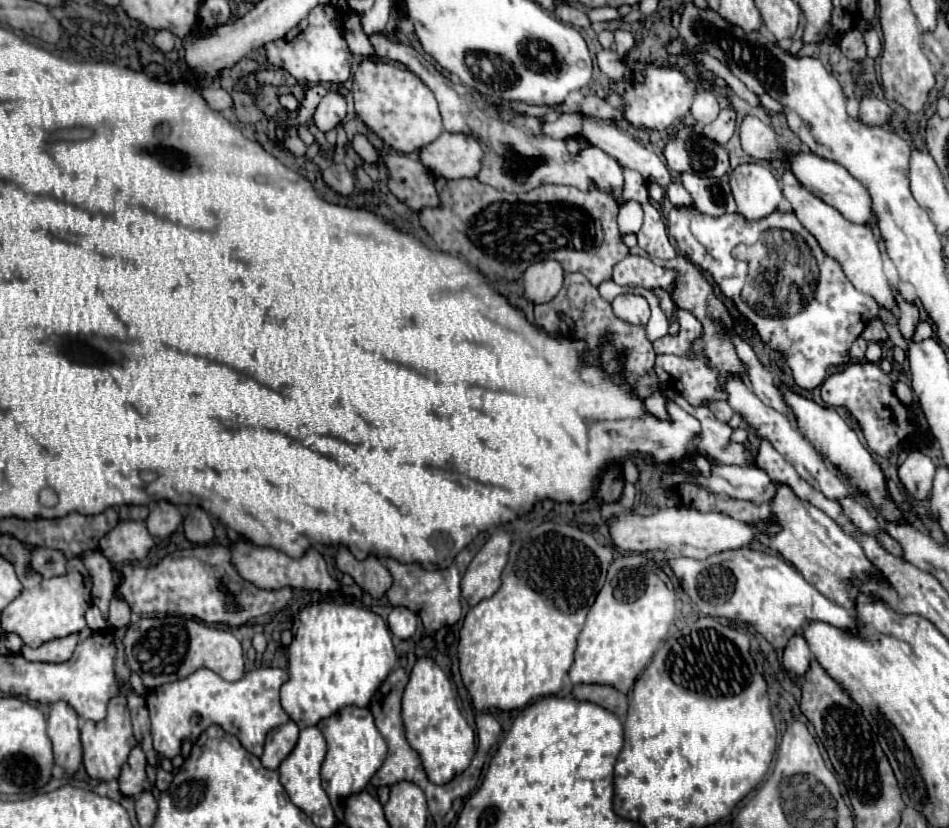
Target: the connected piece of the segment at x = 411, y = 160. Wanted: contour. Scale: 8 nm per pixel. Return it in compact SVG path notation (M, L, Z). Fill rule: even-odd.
M390 154L384 164L390 172L388 188L400 202L416 212L426 206L438 206L434 178L414 154Z

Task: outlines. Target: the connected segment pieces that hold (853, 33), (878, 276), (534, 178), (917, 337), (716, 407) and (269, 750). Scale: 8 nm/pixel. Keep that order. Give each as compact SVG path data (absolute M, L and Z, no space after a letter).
M852 28L848 32L844 32L838 40L838 46L842 50L844 56L848 58L854 58L854 60L862 60L866 58L866 44L864 44L864 38L862 38L862 32Z
M786 168L782 172L780 178L780 186L782 186L782 194L784 198L790 202L794 214L798 216L798 220L804 224L804 228L808 228L808 232L812 232L812 236L816 236L818 244L822 246L822 250L832 256L834 260L840 262L840 266L844 268L844 274L848 276L848 280L860 288L862 292L868 292L870 296L876 298L876 302L880 302L886 308L894 308L894 288L890 286L884 270L882 270L882 254L878 250L878 242L874 240L874 234L868 226L864 224L852 224L850 220L846 220L836 208L828 206L826 202L822 202L818 196L814 196L810 190L806 190L798 178L792 174L790 168Z
M370 36L370 42L374 44L378 56L382 60L392 60L404 64L408 70L412 70L416 76L422 78L422 82L434 92L444 130L448 132L464 132L468 136L476 136L484 148L484 154L488 160L484 160L484 168L480 170L478 180L502 190L502 192L528 192L540 184L566 184L576 186L582 192L588 192L594 186L600 186L600 192L606 192L616 198L616 202L622 206L626 200L622 198L624 190L624 170L616 160L604 156L604 152L596 146L588 146L580 156L572 156L566 150L566 140L552 140L540 132L540 126L544 120L538 118L512 118L510 110L504 106L488 104L484 102L474 90L460 82L450 82L450 78L442 76L432 64L428 64L414 48L408 48L400 44L394 36Z
M925 320L919 323L919 325L916 327L913 340L916 342L920 342L926 338L931 337L933 334L933 325L930 323L930 321Z
M708 400L706 406L708 406L710 412L712 412L718 420L722 420L722 422L728 422L728 420L732 418L732 414L734 414L724 400Z
M290 720L286 724L282 724L280 728L272 730L268 740L266 740L266 746L264 746L264 754L262 754L262 764L270 770L276 770L280 766L280 762L292 752L292 748L296 746L298 742L298 726Z

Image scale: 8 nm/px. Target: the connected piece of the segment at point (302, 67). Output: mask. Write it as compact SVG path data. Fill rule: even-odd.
M316 6L308 18L304 18L292 32L286 34L286 40L276 40L264 46L270 64L286 68L298 82L344 82L350 78L350 66L354 56L348 50L348 44L342 34L340 14L334 6Z

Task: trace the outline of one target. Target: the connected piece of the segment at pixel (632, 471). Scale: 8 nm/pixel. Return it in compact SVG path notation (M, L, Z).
M630 458L623 465L624 480L629 483L636 483L640 477L640 469L635 461Z

